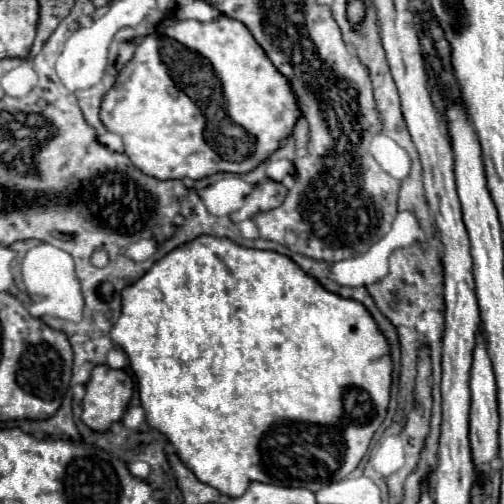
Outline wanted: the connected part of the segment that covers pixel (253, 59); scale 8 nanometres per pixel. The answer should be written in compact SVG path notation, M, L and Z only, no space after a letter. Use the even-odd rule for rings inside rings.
M221 14L221 16L217 16L215 20L209 20L209 22L197 22L197 20L173 22L165 32L155 32L155 34L149 34L149 36L141 38L139 44L135 46L133 58L119 72L115 84L103 96L103 102L101 102L101 122L105 124L105 128L109 132L115 132L123 138L125 154L129 156L131 164L135 168L139 168L141 172L145 172L147 176L153 176L153 178L159 178L159 180L169 180L169 178L171 180L183 180L185 176L191 178L191 180L201 180L201 178L211 176L215 172L233 172L233 174L251 172L259 162L263 162L269 154L273 154L277 150L279 140L285 140L293 132L293 126L295 126L299 114L301 112L297 108L297 100L291 92L291 86L289 86L287 78L281 76L275 70L271 60L265 56L263 48L253 40L251 32L239 20L233 20L225 14ZM169 86L175 86L179 90L177 96L169 94Z

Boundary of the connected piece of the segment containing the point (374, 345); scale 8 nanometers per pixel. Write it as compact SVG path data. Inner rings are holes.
M199 236L187 244L181 244L161 260L157 260L151 270L147 270L137 282L125 286L123 310L113 330L109 332L109 338L119 344L119 348L123 348L129 358L131 370L135 370L139 400L141 408L145 410L147 424L167 436L177 456L181 456L181 462L189 464L189 468L193 468L195 476L201 482L217 488L221 494L231 498L243 496L247 484L253 480L277 486L301 486L317 492L331 482L347 478L347 474L351 474L359 466L375 430L381 426L387 414L391 394L389 346L365 306L357 300L341 298L325 290L317 280L313 280L313 276L301 272L301 268L297 268L297 264L293 264L289 256L271 250L245 248L231 242L229 238Z

